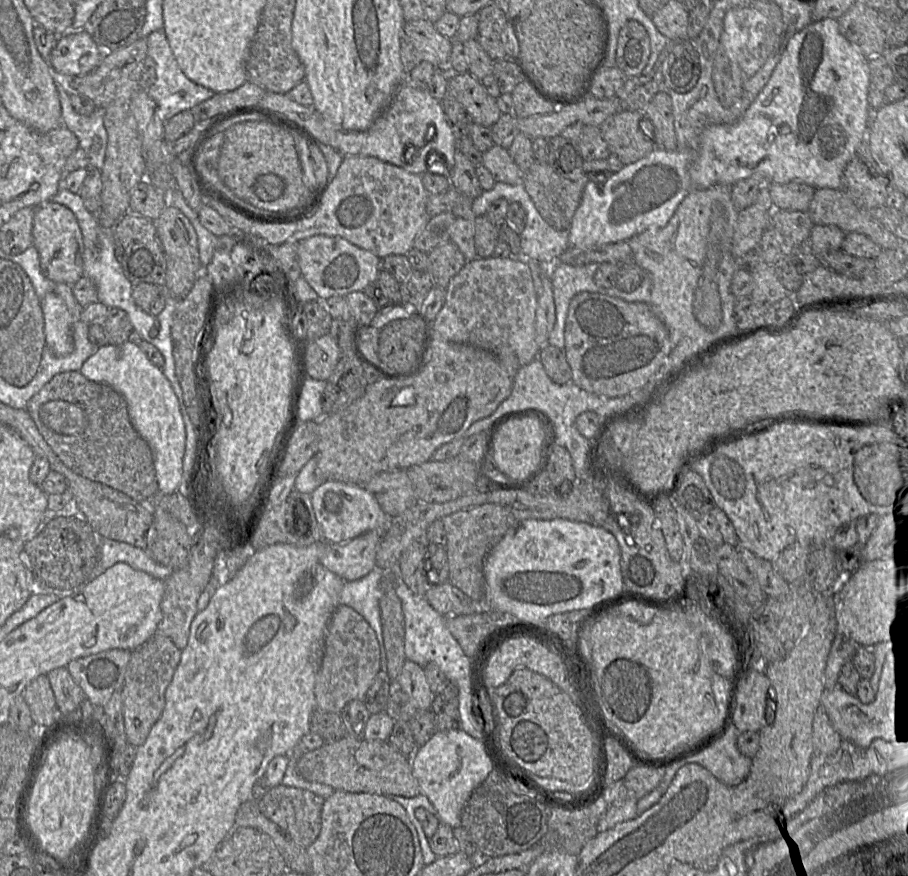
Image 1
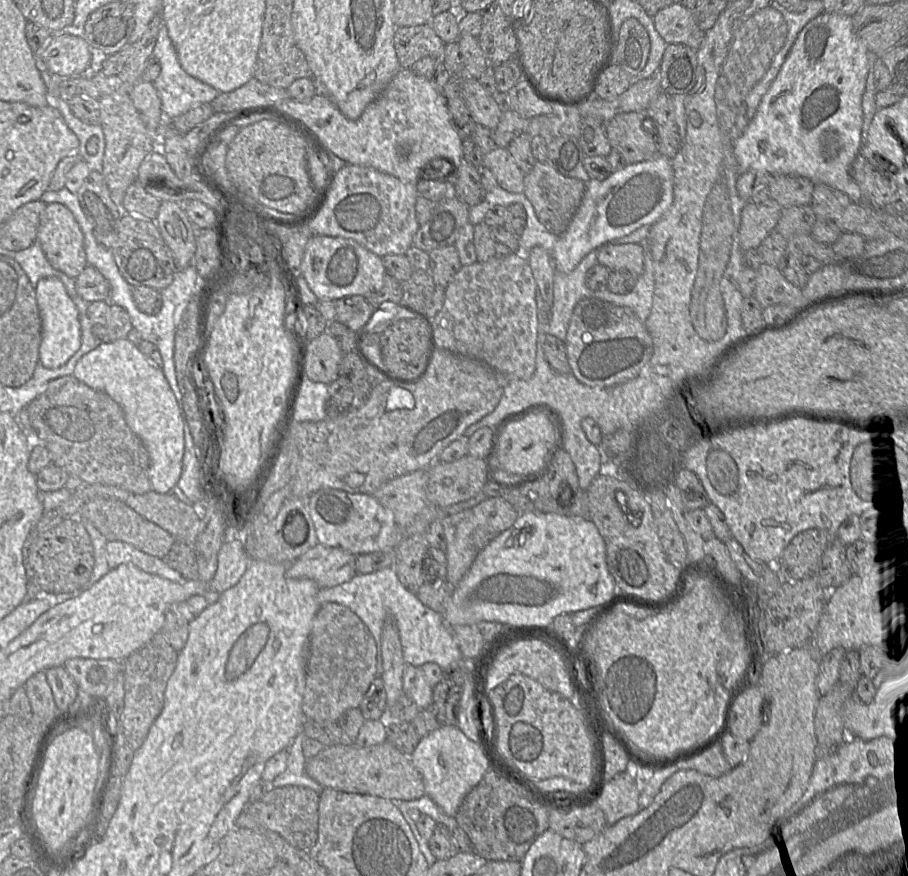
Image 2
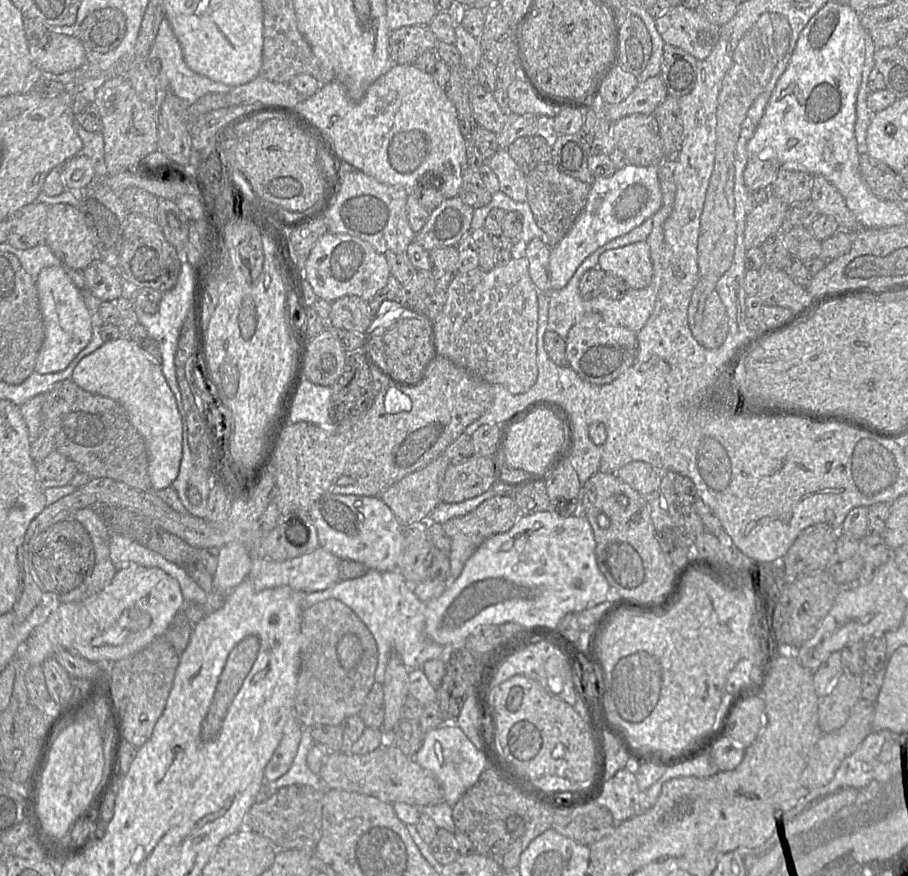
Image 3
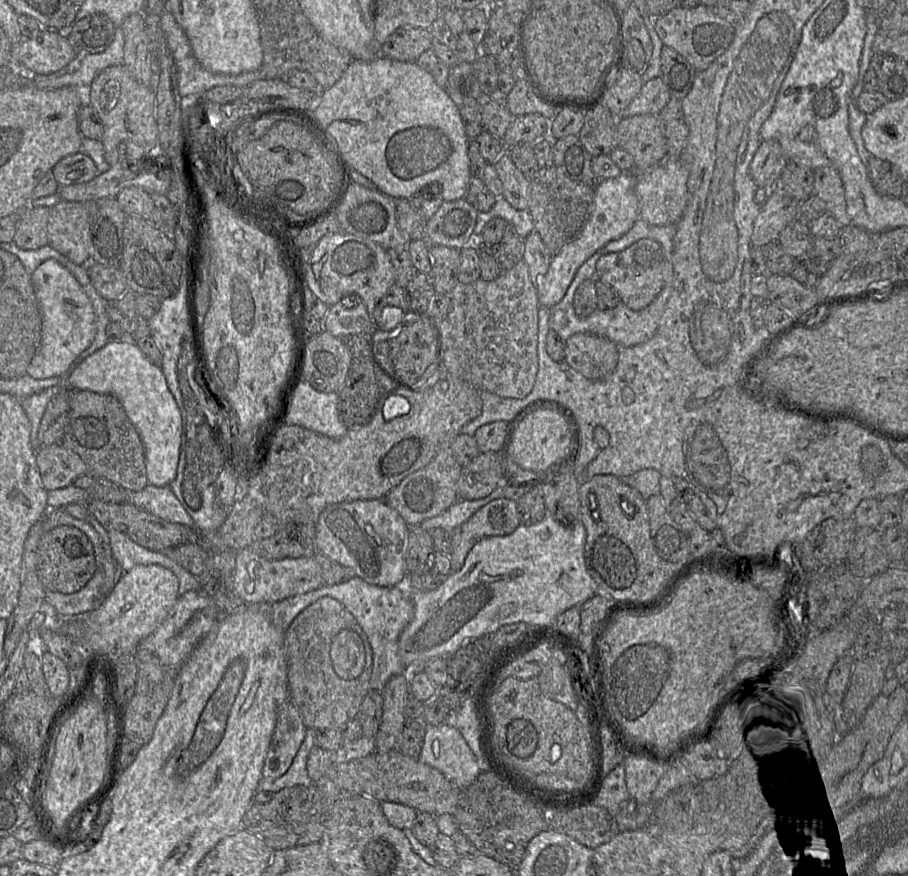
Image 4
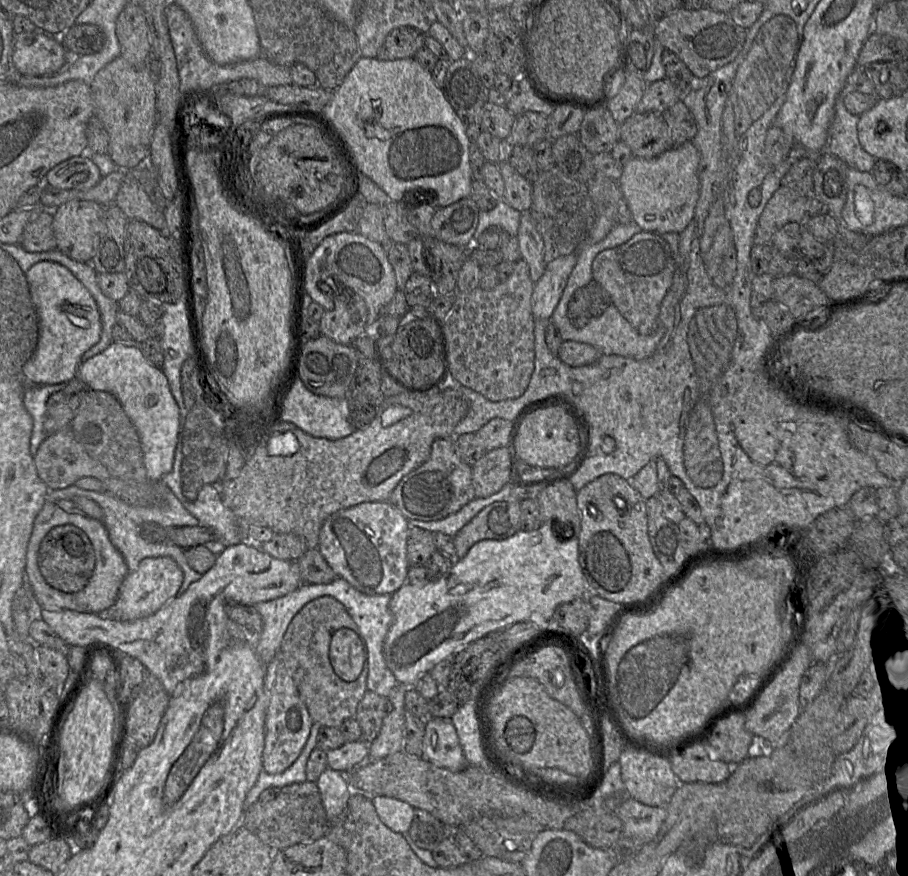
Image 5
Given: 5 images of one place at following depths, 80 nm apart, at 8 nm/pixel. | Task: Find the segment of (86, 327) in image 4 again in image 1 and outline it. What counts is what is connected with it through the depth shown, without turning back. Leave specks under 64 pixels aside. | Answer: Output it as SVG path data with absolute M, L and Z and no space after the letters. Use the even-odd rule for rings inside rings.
M54 292L40 301L44 320L45 345L57 356L65 357L74 350L71 316L63 299Z

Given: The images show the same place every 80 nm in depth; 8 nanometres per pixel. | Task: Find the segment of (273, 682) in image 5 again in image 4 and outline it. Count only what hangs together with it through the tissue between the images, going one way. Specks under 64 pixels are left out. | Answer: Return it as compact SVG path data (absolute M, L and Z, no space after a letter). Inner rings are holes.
M285 700L277 712L277 720L262 774L267 778L281 777L291 766L306 734L306 726L295 704Z

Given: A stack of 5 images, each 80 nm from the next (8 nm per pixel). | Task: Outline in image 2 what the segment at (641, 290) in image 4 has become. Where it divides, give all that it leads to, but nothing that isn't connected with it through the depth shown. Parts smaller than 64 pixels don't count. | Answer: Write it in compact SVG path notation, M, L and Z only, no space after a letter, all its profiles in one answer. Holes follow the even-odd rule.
M608 243L598 249L597 261L610 271L627 270L639 277L644 271L644 245Z

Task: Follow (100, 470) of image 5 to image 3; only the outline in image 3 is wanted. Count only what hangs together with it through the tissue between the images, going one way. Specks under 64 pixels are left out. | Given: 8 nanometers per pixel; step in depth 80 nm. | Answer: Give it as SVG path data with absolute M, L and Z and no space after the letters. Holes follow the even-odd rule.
M52 451L40 463L36 463L37 478L43 489L69 485L78 470L65 456Z

